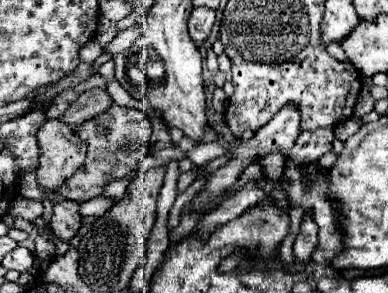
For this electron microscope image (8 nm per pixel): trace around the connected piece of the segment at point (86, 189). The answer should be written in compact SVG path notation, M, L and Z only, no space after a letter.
M112 104L108 112L102 112L102 116L94 116L92 120L86 120L82 126L76 126L76 134L88 146L88 156L86 156L86 164L66 180L60 190L60 196L76 202L86 202L94 196L100 196L108 182L120 180L128 172L136 170L138 162L148 154L150 148L152 124L150 118L146 116L146 140L144 140L144 116L146 114L142 114L136 108L124 108Z

